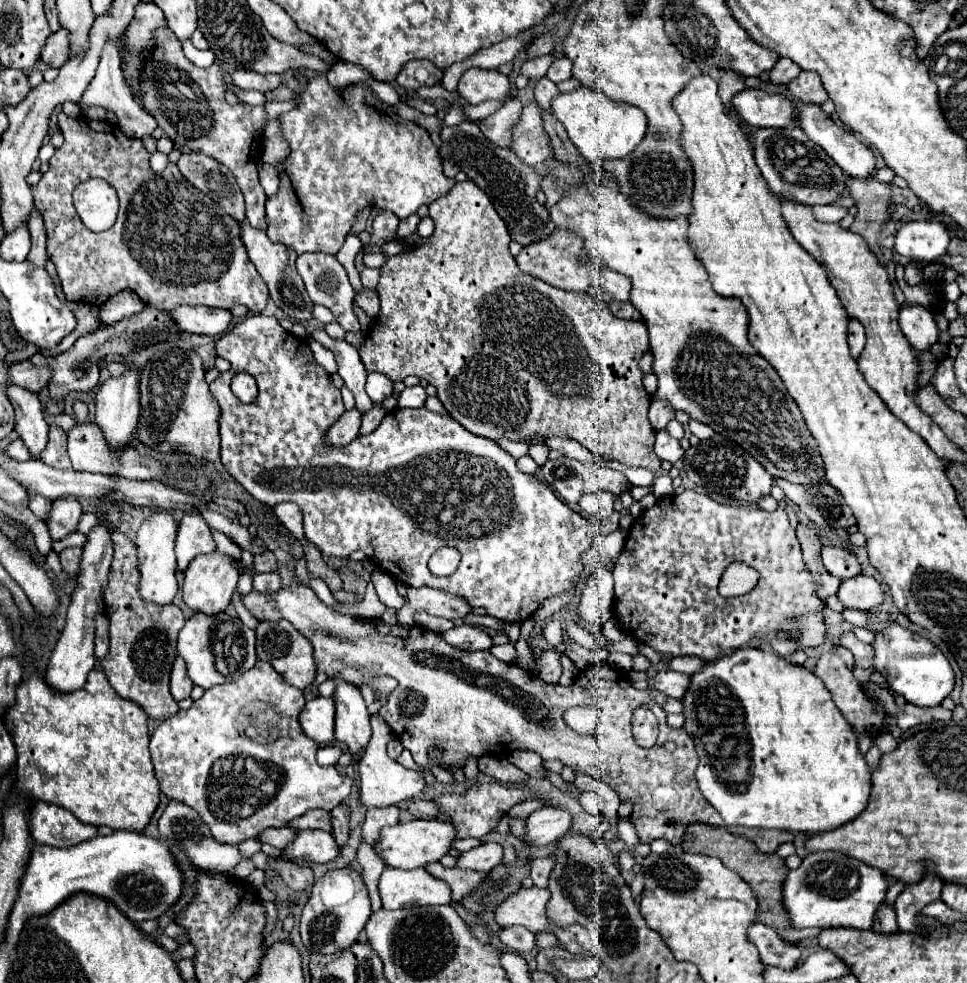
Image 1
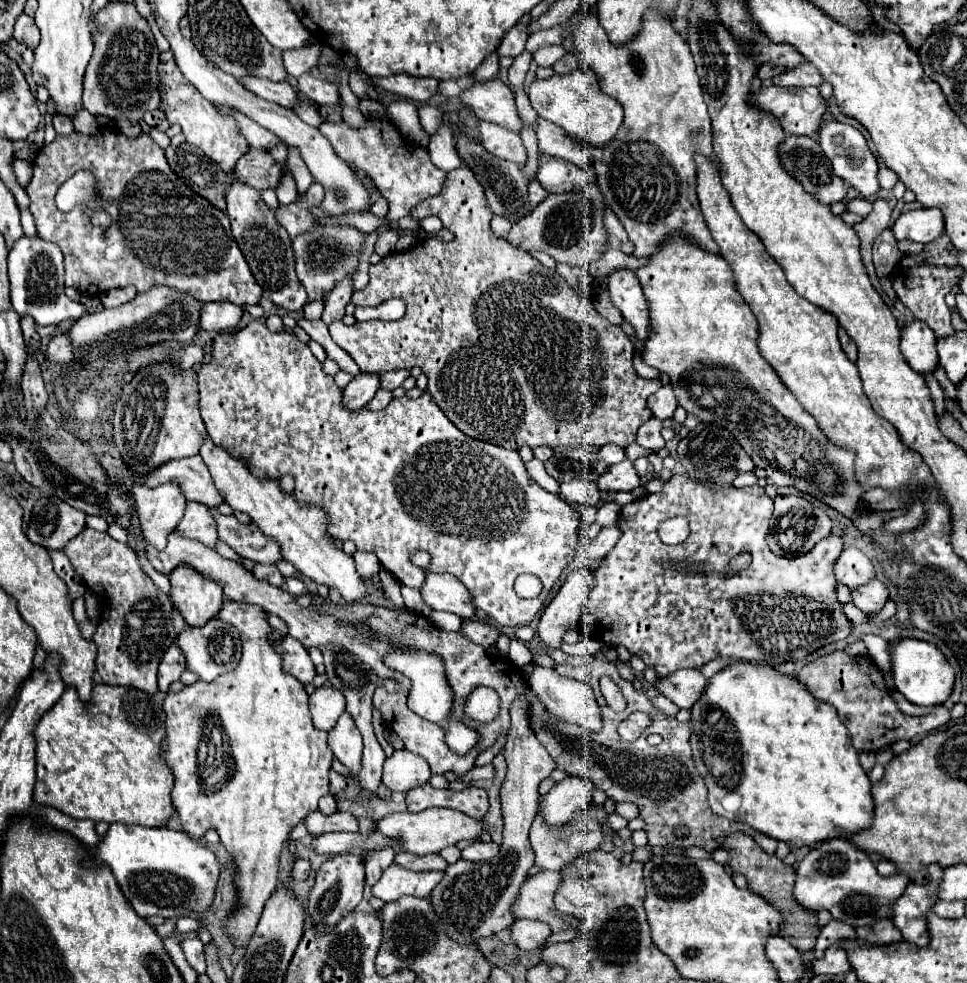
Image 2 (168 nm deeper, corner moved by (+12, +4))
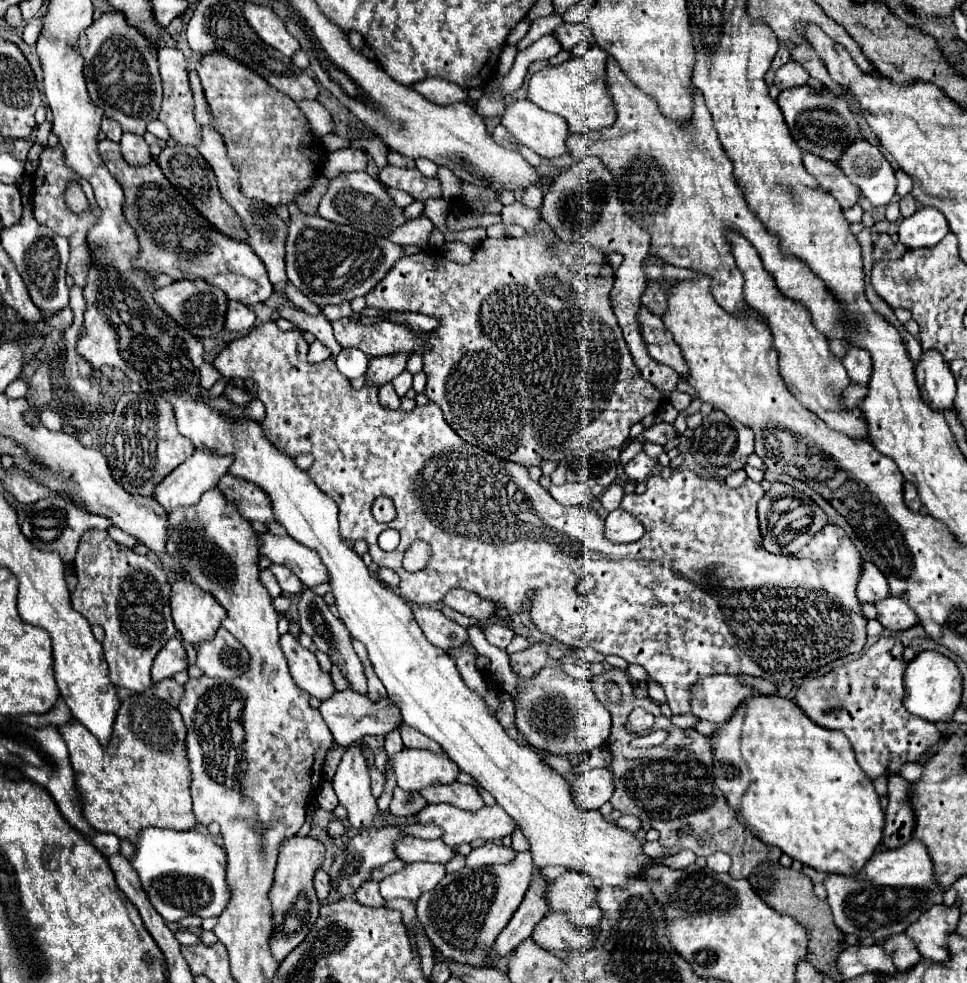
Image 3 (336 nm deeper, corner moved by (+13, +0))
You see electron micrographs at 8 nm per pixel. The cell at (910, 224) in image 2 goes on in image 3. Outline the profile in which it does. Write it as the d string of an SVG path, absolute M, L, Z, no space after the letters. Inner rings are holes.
M920 208L900 222L900 242L906 248L936 246L948 234L948 222L936 208Z

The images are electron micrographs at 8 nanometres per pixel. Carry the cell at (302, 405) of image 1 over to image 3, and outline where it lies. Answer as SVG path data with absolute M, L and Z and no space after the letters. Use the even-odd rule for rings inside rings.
M266 322L260 324L256 328L252 328L244 338L232 340L214 360L214 370L222 376L222 380L230 380L230 378L238 378L238 380L254 380L258 386L258 398L262 400L264 408L266 408L266 418L260 420L260 428L264 432L264 436L286 456L296 458L300 454L312 454L314 456L314 464L306 470L308 476L312 478L312 482L324 492L328 494L340 508L338 512L338 520L340 520L340 536L344 540L356 542L356 540L366 540L368 544L368 552L372 556L372 560L378 566L384 568L392 568L400 578L400 596L410 602L410 604L418 604L418 606L430 606L440 602L440 598L444 596L444 592L448 592L450 588L464 588L470 590L474 594L478 594L480 598L492 602L496 608L502 608L508 612L508 616L520 614L522 608L530 602L530 594L534 592L532 598L532 620L534 624L548 636L552 636L558 642L568 644L570 648L594 648L602 654L614 654L624 658L626 662L634 662L640 664L642 668L646 668L648 676L654 678L666 692L666 700L672 708L672 714L688 714L688 702L690 702L690 686L700 678L700 676L710 676L710 674L750 674L750 676L760 676L770 680L772 684L778 684L786 678L802 678L804 674L836 660L836 658L844 658L848 654L858 654L864 648L866 642L866 618L860 612L860 602L856 598L856 576L860 572L860 552L856 550L856 546L850 542L850 538L846 536L846 532L840 526L828 524L826 528L822 528L812 540L810 544L800 550L794 556L776 556L770 554L762 548L760 544L760 530L758 530L758 516L756 516L756 504L762 500L764 490L760 484L752 482L750 478L740 486L740 488L728 488L722 482L716 480L700 480L694 472L690 470L676 470L672 472L670 480L662 480L658 474L652 474L646 480L646 492L644 494L626 494L622 498L620 508L624 508L624 512L632 514L634 518L638 518L644 528L646 534L632 542L632 544L608 544L602 534L604 534L604 522L598 518L598 514L594 510L590 510L588 506L562 506L560 502L556 502L548 490L544 490L536 480L532 480L528 476L528 470L522 468L522 464L516 462L508 462L502 460L494 454L488 454L484 450L480 450L478 446L472 446L468 442L464 442L444 420L442 410L434 404L428 402L424 406L416 406L410 412L404 410L386 410L380 406L378 402L378 390L376 388L360 388L354 390L348 382L346 376L342 376L334 364L332 358L320 362L320 364L310 364L306 360L308 354L308 344L304 342L302 334L298 330L290 330L290 332L282 332L274 322ZM378 496L388 496L394 500L396 504L396 518L390 524L378 524L370 512L372 502ZM386 528L394 528L400 532L400 544L394 552L384 554L384 550L378 548L378 536L382 530ZM414 540L426 540L432 546L432 560L430 566L422 572L410 574L402 568L402 558L404 552L408 550L408 546ZM574 576L592 576L594 578L594 588L590 594L580 596L576 594L574 588ZM552 578L550 584L538 588L540 582Z

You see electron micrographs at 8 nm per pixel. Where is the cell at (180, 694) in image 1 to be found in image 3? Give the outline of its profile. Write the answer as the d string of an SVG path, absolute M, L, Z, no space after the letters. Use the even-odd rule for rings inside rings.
M172 638L164 644L164 648L160 650L160 654L154 660L152 666L152 680L166 680L172 678L174 674L182 672L188 668L188 658L186 658L186 650L184 646Z

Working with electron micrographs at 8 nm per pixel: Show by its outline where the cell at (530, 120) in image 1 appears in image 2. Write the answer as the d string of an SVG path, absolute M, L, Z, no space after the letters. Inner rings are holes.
M591 12L583 21L572 26L572 40L575 46L574 53L581 58L583 64L591 66L597 72L597 80L601 86L601 92L615 98L623 106L623 124L617 136L605 144L605 148L589 148L589 144L581 144L579 140L573 140L571 136L565 136L561 128L555 124L549 124L543 118L537 118L537 138L539 138L539 152L563 158L579 168L593 170L599 182L599 188L605 196L605 204L615 212L615 216L621 220L623 228L629 234L629 240L635 244L635 256L649 256L657 244L665 242L665 236L673 236L673 232L685 232L685 236L693 236L693 240L701 240L709 252L719 252L717 242L713 240L703 216L701 206L697 200L697 164L695 154L703 154L709 158L717 170L719 160L711 148L711 122L707 114L707 104L703 100L703 90L697 80L695 62L689 50L689 44L679 36L671 22L667 22L657 12L647 12L643 18L641 32L625 46L613 46L607 40L605 30L599 26L597 14Z

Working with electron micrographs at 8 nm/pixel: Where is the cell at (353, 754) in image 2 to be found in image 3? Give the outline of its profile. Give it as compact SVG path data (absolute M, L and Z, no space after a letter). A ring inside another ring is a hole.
M356 744L344 748L332 786L340 804L348 810L350 826L358 830L368 828L378 816L378 806L370 794L368 762Z

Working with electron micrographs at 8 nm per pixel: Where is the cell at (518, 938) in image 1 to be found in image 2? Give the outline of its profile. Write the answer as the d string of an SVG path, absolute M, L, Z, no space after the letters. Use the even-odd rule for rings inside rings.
M515 920L509 930L521 950L541 948L551 936L551 928L547 924L541 924L539 920Z

